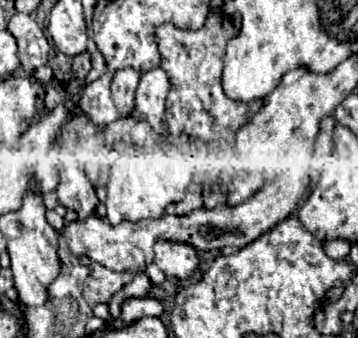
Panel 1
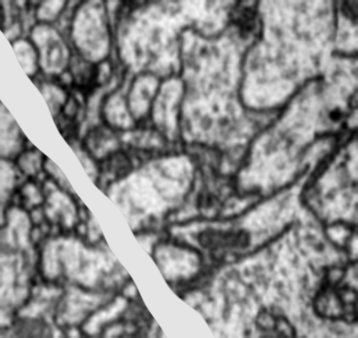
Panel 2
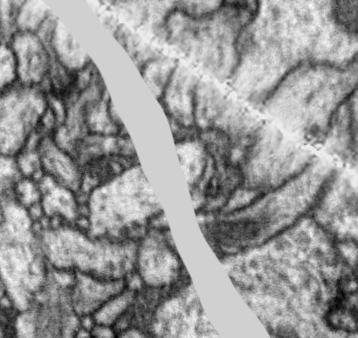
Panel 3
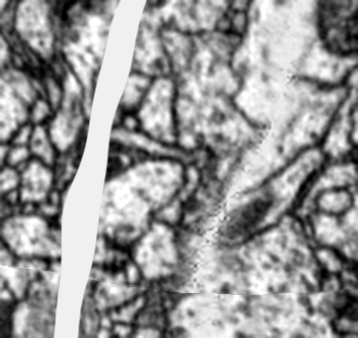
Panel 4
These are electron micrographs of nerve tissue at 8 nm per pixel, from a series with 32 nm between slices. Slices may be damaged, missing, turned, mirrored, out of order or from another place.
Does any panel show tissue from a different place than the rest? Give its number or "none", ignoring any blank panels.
none

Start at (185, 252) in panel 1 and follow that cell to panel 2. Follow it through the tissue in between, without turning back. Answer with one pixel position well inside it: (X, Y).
(179, 264)

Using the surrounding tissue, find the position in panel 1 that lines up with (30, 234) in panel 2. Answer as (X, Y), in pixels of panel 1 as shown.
(46, 217)

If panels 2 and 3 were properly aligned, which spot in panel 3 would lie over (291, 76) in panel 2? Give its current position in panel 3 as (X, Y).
(286, 55)

